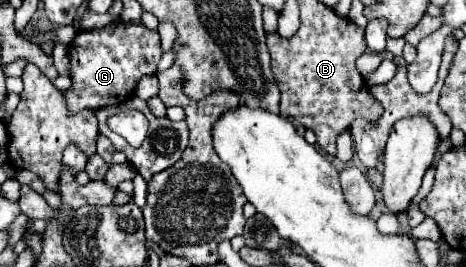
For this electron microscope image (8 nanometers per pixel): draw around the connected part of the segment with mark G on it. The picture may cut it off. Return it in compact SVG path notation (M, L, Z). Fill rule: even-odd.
M119 22L99 30L79 32L69 46L73 88L67 92L67 98L73 108L71 112L79 112L83 108L99 110L127 100L141 76L155 74L161 54L159 34L141 24Z

